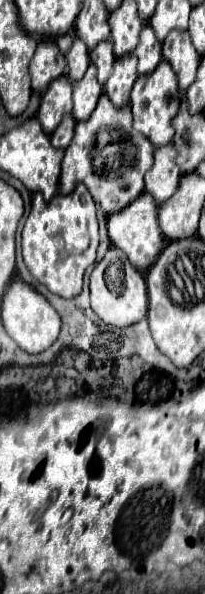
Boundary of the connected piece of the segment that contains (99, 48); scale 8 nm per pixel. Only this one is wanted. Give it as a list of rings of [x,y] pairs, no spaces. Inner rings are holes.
[[[100,41],[92,51],[90,51],[90,61],[96,65],[98,69],[98,83],[104,85],[108,75],[112,73],[112,65],[116,61],[116,55],[112,51],[112,43],[110,41]]]

